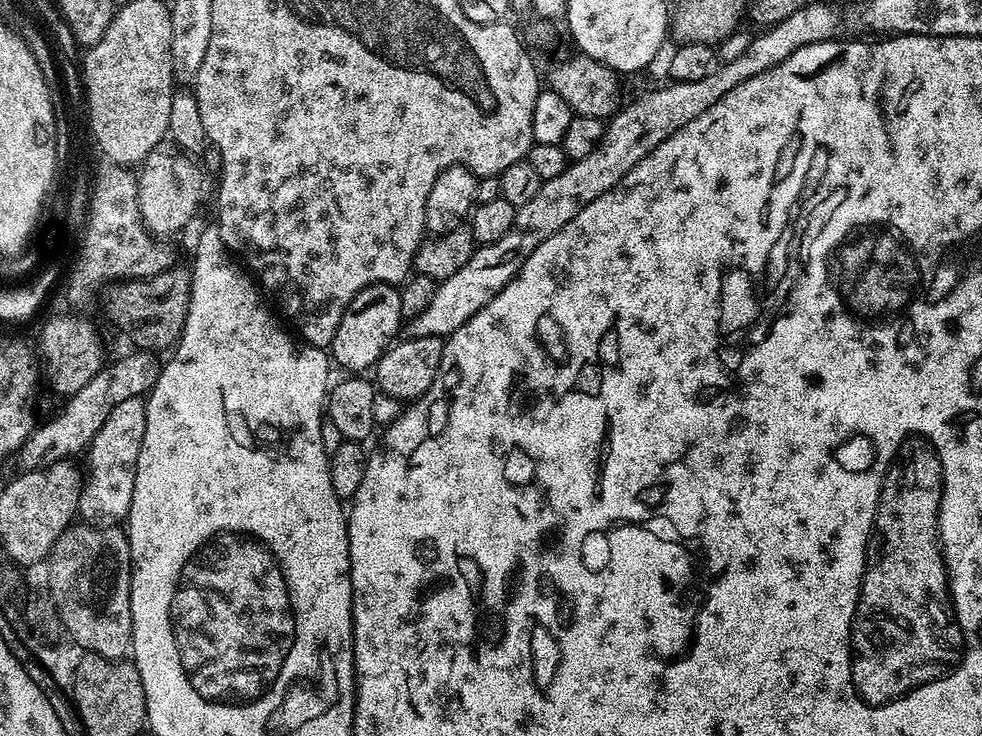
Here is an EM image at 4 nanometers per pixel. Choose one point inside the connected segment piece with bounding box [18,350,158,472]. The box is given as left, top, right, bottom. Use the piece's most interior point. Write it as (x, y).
(61, 437)

